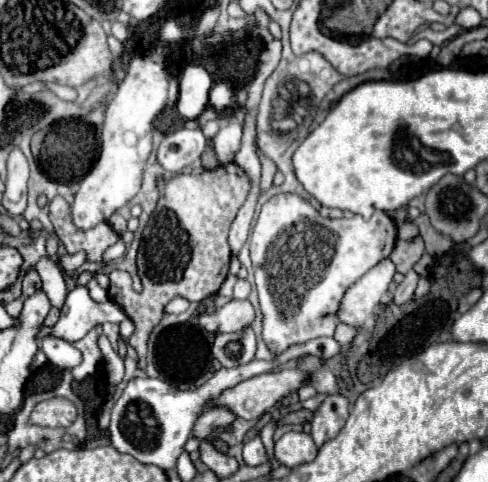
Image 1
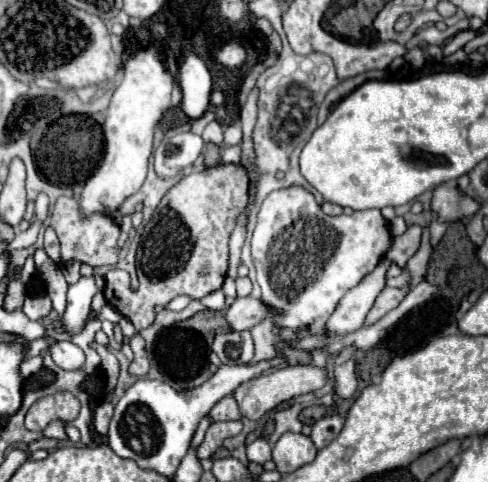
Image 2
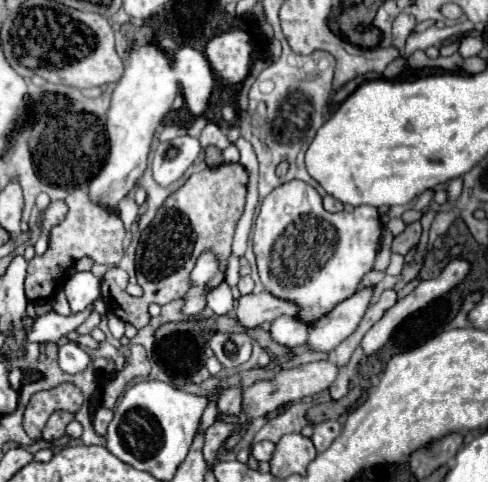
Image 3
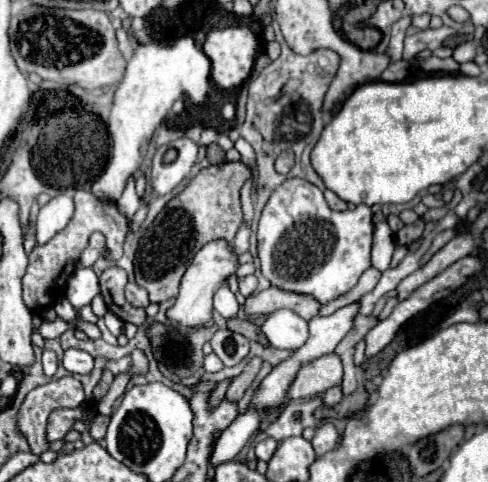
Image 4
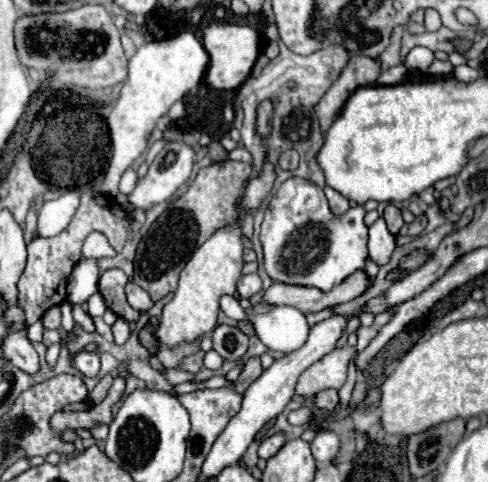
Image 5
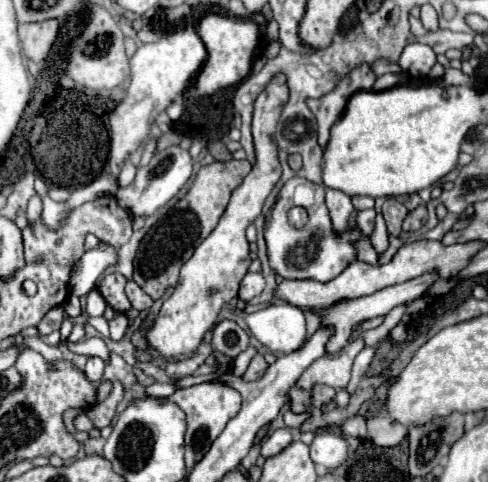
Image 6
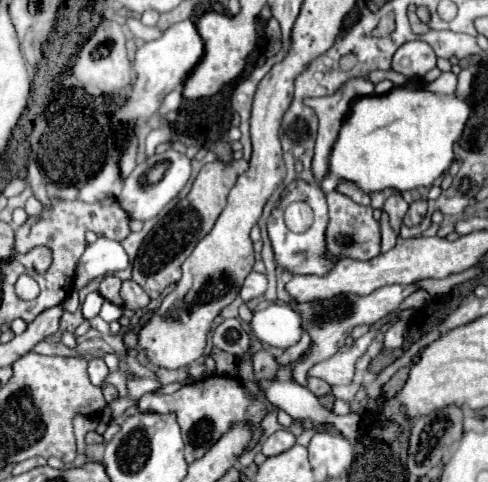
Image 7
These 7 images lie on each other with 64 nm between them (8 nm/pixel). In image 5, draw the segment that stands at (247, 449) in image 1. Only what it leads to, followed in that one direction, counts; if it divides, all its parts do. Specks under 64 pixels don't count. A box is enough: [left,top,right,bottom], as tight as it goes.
[258,434,288,460]

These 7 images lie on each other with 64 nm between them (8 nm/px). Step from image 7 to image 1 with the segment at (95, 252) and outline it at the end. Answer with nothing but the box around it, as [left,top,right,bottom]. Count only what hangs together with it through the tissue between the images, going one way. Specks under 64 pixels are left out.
[36,286,126,342]

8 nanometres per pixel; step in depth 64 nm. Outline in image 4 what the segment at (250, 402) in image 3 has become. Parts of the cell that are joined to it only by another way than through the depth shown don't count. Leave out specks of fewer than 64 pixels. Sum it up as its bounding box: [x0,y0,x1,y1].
[288,352,344,400]

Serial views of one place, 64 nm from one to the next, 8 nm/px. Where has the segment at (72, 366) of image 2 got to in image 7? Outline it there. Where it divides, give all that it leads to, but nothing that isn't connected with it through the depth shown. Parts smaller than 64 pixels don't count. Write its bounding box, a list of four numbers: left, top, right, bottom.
[88,358,110,386]

